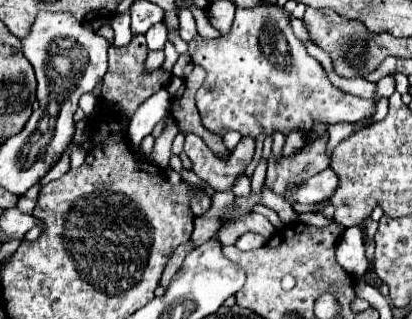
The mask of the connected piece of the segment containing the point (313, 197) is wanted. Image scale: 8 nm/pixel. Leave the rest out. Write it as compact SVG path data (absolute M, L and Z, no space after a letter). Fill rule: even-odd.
M327 168L299 186L291 186L285 192L285 198L297 204L315 204L327 200L335 192L335 188L337 188L337 176L331 168Z

